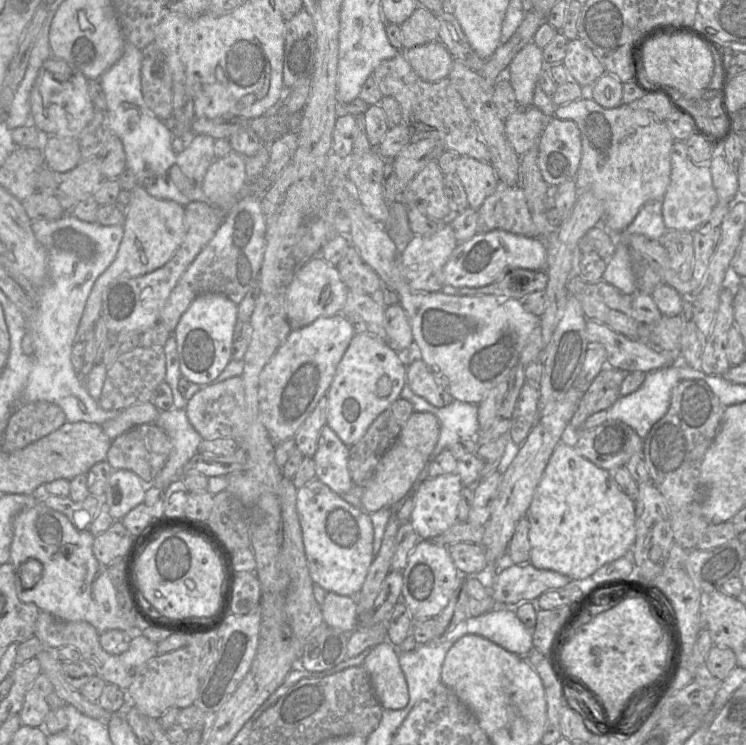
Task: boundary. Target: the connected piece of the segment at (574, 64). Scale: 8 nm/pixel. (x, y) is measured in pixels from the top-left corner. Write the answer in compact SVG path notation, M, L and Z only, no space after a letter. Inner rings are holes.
M580 38L568 41L562 62L570 78L582 87L591 87L606 70L591 48Z

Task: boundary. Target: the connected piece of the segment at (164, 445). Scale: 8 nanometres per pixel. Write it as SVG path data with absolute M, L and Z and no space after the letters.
M156 423L142 424L123 433L112 441L106 461L114 470L131 471L146 485L149 485L165 466L171 451L171 440L162 428Z

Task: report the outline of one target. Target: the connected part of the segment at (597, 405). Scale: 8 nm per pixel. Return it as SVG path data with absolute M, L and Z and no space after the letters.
M606 366L583 394L577 411L566 426L562 442L576 447L585 420L594 413L607 410L620 397L620 386L627 372Z

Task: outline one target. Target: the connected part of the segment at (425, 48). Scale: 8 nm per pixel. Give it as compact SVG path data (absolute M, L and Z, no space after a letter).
M439 40L401 52L417 75L428 82L448 77L454 61L451 53Z

